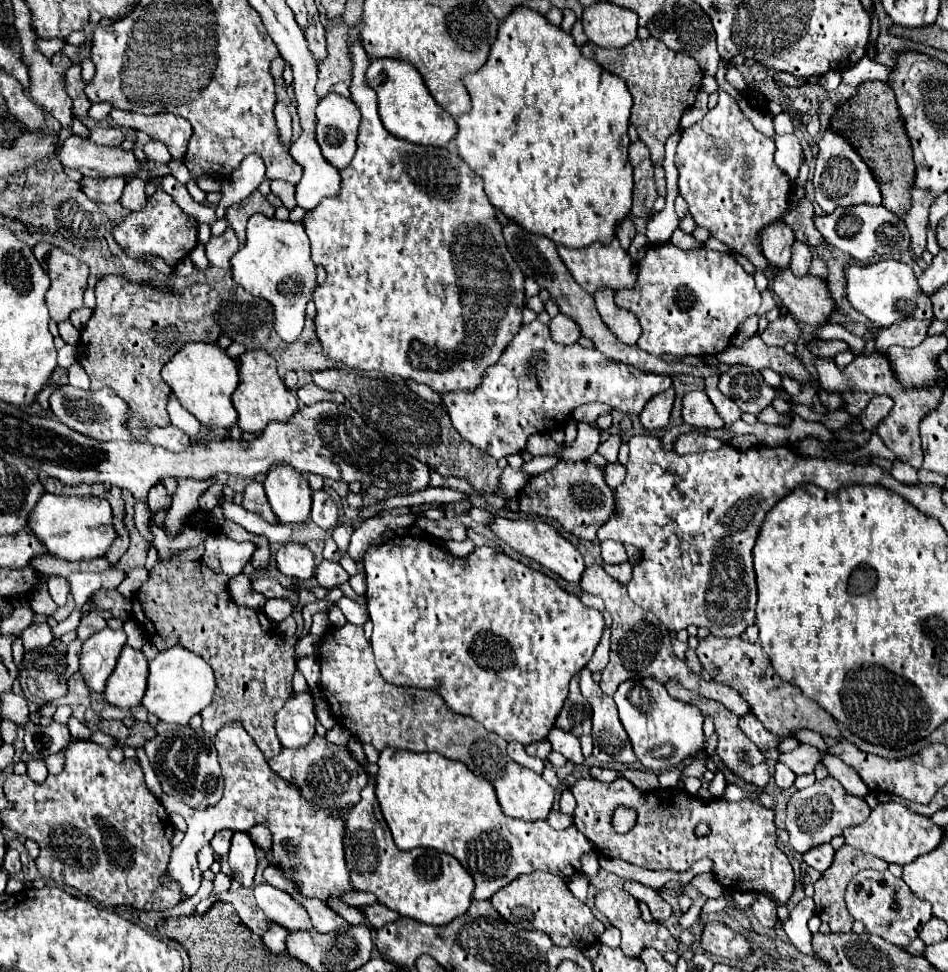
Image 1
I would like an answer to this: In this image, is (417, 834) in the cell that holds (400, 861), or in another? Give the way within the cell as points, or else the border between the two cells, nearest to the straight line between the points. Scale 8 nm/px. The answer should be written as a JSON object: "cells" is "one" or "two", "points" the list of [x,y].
{"cells":"two","points":[[376,776],[375,792],[377,800],[396,847],[404,851],[414,850],[418,847],[430,848],[454,856],[475,881],[473,896]]}

